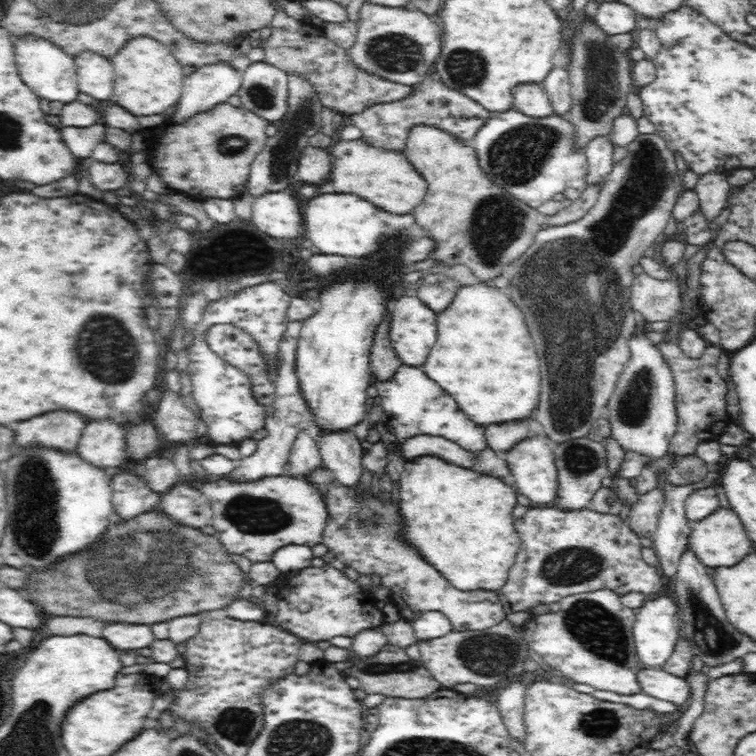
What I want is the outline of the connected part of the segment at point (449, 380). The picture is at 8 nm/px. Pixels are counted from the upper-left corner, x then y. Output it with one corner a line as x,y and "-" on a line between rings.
480,281
478,284
462,287
454,297
454,300
450,302
450,306
437,313
437,340
429,352
426,362
420,367
428,377
435,380
447,394
450,394
451,398
454,398
455,403
459,405
460,411
464,412
464,410
466,410
466,412
470,414
470,416
467,417
472,418
472,422
476,422
479,426
486,427
490,426
490,424
498,424
500,422
518,422
518,420
530,419
533,416
533,412
537,410
541,395
540,361
537,349
534,348
532,344
534,344
534,342
530,330
528,330
528,326
526,326
526,319
523,313
515,306
515,303
511,300
506,289
488,286
486,282

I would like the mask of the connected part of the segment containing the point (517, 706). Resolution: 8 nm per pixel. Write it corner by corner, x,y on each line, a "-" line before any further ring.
514,680
513,683
504,684
495,697
496,705
510,733
523,741
525,735
525,724
523,712
525,709
525,692
527,683

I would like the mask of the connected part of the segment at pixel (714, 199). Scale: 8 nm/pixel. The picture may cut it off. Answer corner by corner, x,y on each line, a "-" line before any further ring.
708,172
699,177
695,189
698,193
699,207
711,221
720,214
722,208
725,208
726,197
731,185
728,176
717,174
717,172

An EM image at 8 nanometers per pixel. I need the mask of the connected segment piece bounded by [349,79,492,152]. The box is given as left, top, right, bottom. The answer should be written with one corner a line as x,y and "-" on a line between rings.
426,79
422,84
416,85
415,92
410,96
394,102
373,104
364,111
349,116
349,120
362,130
363,142
370,143
370,146
382,147
383,150
404,152
408,129
413,124
432,124
468,142
491,115
492,112
465,94
448,88
441,81

